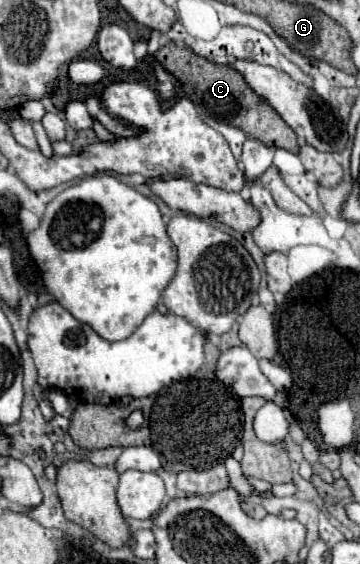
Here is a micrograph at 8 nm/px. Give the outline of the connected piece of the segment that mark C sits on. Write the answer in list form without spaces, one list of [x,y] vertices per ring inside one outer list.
[[[169,41],[167,45],[163,45],[155,55],[153,55],[155,61],[159,61],[171,75],[175,75],[183,87],[185,87],[185,93],[187,97],[199,105],[205,115],[221,121],[221,123],[227,123],[227,125],[233,125],[233,127],[239,127],[243,129],[249,137],[253,139],[259,139],[263,141],[265,145],[269,147],[283,147],[287,151],[293,151],[297,153],[299,145],[297,145],[297,137],[295,137],[295,131],[279,117],[279,113],[263,99],[259,97],[247,83],[245,79],[241,77],[241,73],[237,73],[235,69],[227,67],[227,65],[217,65],[217,63],[211,63],[207,61],[205,57],[199,57],[195,55],[193,51],[189,49],[179,49],[173,41]]]

